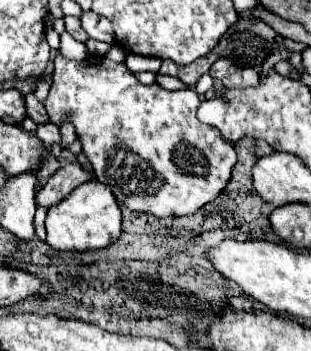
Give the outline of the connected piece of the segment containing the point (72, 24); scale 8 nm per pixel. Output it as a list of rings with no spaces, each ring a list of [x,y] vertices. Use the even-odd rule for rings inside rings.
[[[64,17],[64,21],[66,21],[66,31],[68,31],[76,41],[82,41],[82,43],[88,41],[88,35],[84,33],[78,17]]]

